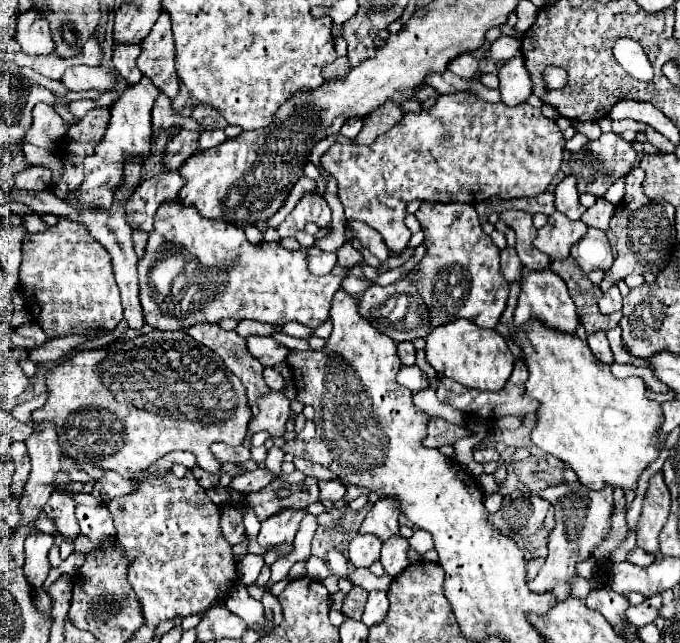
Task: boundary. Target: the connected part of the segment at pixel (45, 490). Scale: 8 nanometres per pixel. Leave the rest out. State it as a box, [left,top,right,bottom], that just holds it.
[19,423,61,525]

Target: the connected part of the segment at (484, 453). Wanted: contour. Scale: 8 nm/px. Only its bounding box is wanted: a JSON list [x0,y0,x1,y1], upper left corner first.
[473,447,499,463]

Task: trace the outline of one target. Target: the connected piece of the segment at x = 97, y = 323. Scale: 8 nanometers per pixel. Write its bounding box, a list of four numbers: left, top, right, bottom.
[19,219,123,339]

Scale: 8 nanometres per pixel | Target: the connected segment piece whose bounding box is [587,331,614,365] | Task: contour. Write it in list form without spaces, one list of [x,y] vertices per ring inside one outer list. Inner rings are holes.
[[[597,331],[597,333],[589,335],[589,337],[587,337],[587,343],[591,345],[591,351],[595,353],[595,357],[597,357],[599,361],[603,361],[603,363],[607,363],[607,365],[614,362],[614,356],[613,353],[611,353],[607,335],[605,335],[603,331]]]

